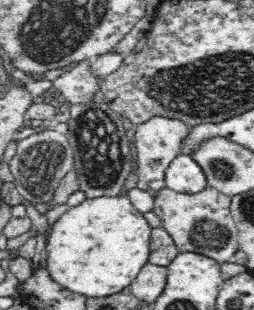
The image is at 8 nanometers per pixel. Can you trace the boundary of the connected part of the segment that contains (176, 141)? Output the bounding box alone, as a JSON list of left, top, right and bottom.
[134,116,190,185]

